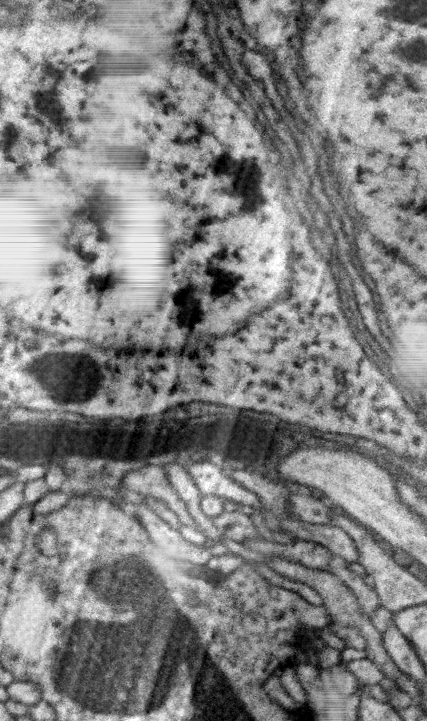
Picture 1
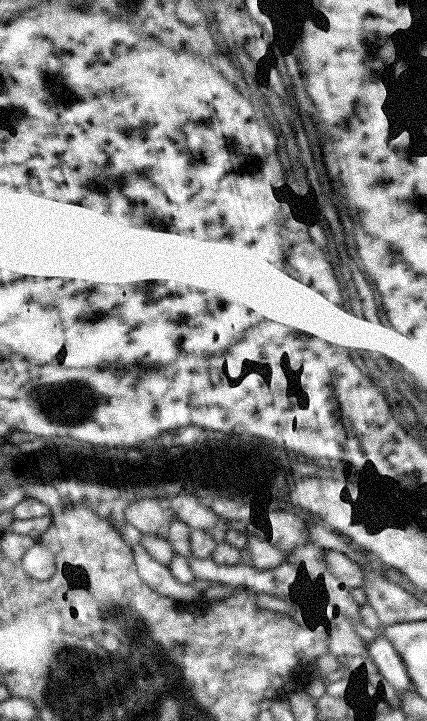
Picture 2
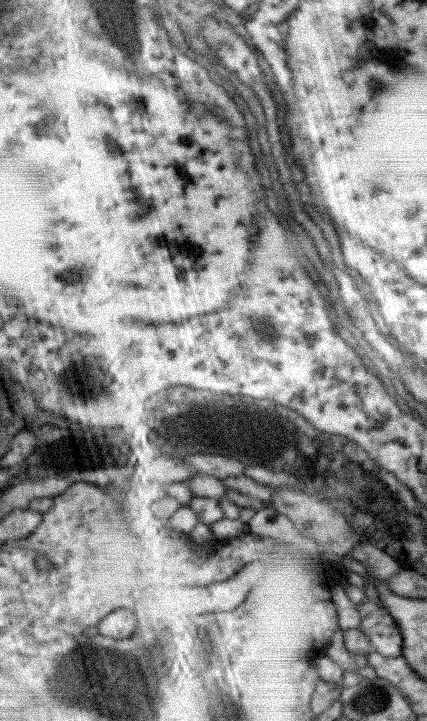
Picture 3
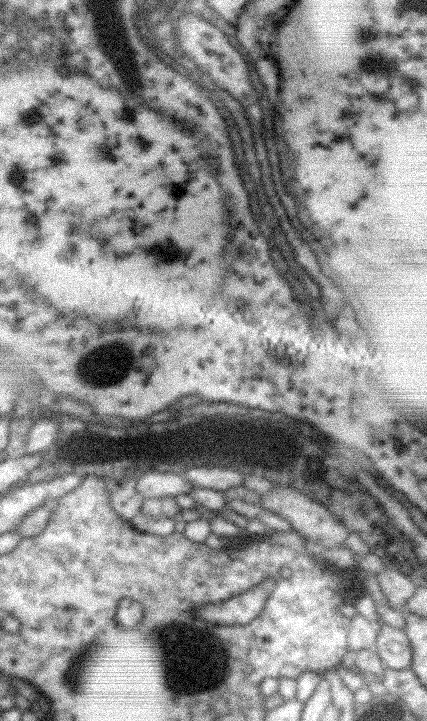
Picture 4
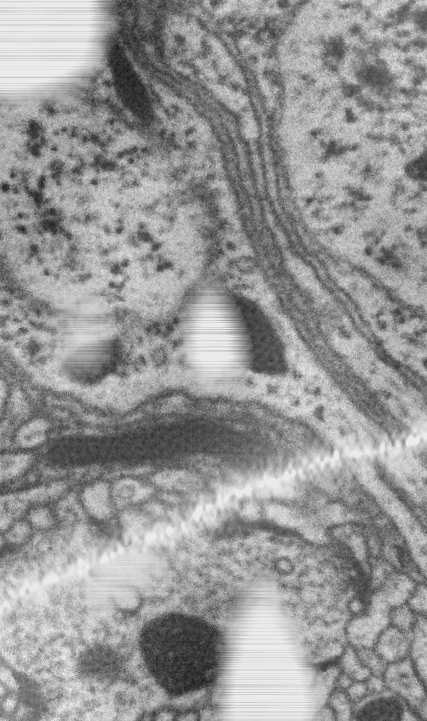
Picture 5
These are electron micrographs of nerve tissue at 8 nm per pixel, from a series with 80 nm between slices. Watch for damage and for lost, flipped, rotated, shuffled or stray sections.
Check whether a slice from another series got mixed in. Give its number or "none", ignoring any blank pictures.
none

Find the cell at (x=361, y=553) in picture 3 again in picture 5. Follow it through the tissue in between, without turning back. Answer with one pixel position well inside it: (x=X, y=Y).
(x=362, y=629)

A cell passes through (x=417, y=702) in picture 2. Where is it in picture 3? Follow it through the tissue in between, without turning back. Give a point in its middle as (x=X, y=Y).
(x=393, y=670)

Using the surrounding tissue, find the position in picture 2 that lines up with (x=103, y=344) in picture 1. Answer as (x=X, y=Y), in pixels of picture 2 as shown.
(x=95, y=372)

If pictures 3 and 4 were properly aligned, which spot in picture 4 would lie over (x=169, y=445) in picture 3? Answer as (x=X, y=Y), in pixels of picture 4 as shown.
(x=184, y=457)

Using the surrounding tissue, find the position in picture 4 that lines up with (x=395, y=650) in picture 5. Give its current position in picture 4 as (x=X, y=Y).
(x=395, y=658)

